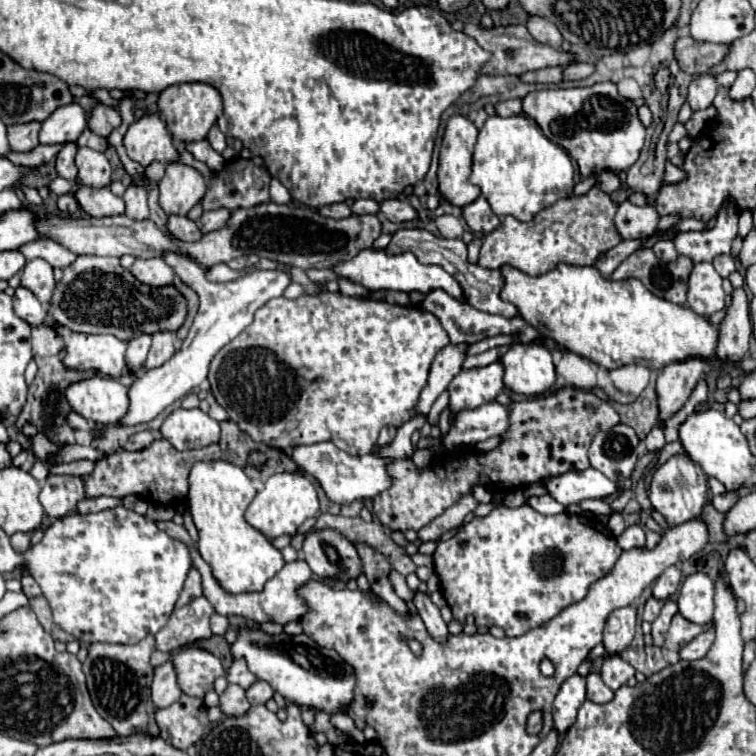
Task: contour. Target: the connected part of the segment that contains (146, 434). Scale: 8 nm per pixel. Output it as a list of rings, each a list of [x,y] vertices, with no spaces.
[[[140,431],[140,433],[136,433],[136,435],[132,435],[132,437],[128,439],[128,443],[124,445],[124,449],[126,449],[126,451],[140,451],[140,449],[150,447],[152,441],[154,441],[152,431]]]

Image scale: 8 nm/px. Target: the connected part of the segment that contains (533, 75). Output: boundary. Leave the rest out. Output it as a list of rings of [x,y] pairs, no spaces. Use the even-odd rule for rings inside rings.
[[[566,65],[562,67],[546,67],[542,71],[530,71],[530,73],[524,73],[520,79],[526,81],[526,83],[560,83],[562,81],[562,71],[564,71]]]

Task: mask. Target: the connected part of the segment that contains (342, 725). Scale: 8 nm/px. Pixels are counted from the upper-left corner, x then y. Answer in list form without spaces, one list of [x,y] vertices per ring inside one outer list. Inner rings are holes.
[[[336,713],[330,716],[330,722],[337,729],[351,734],[358,743],[367,743],[363,733],[356,726],[354,721],[344,713]]]

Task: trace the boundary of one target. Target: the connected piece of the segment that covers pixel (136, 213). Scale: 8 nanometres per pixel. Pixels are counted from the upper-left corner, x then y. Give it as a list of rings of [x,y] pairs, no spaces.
[[[130,185],[124,193],[126,215],[132,219],[146,219],[148,217],[148,193],[140,185]]]

